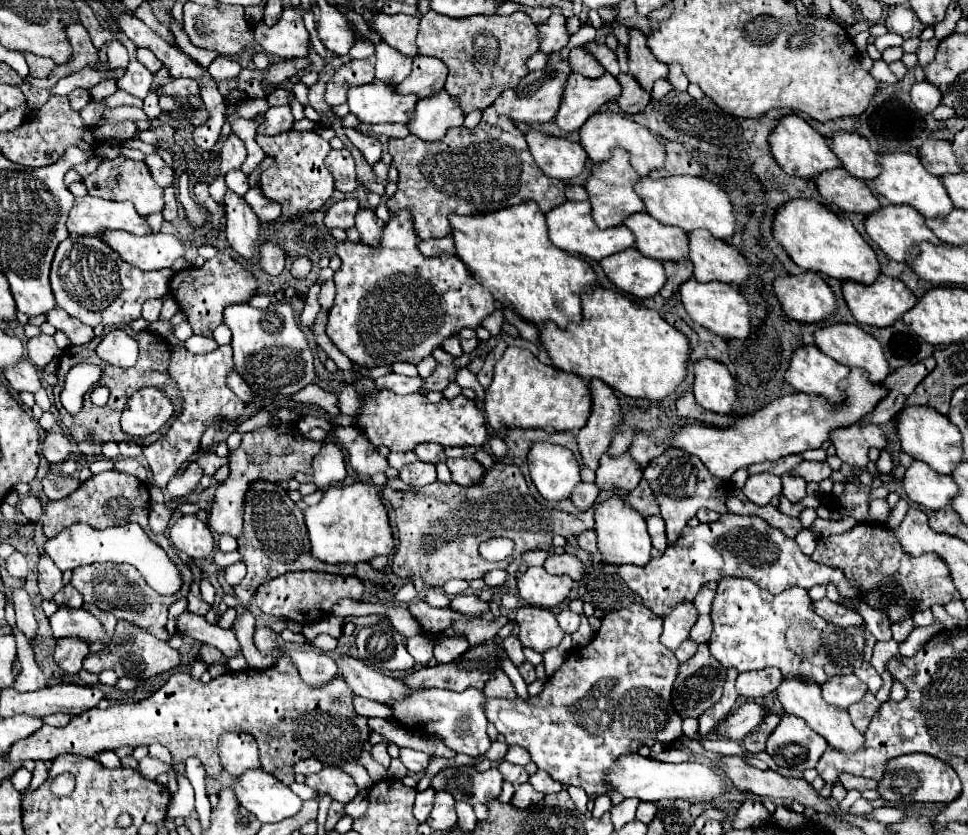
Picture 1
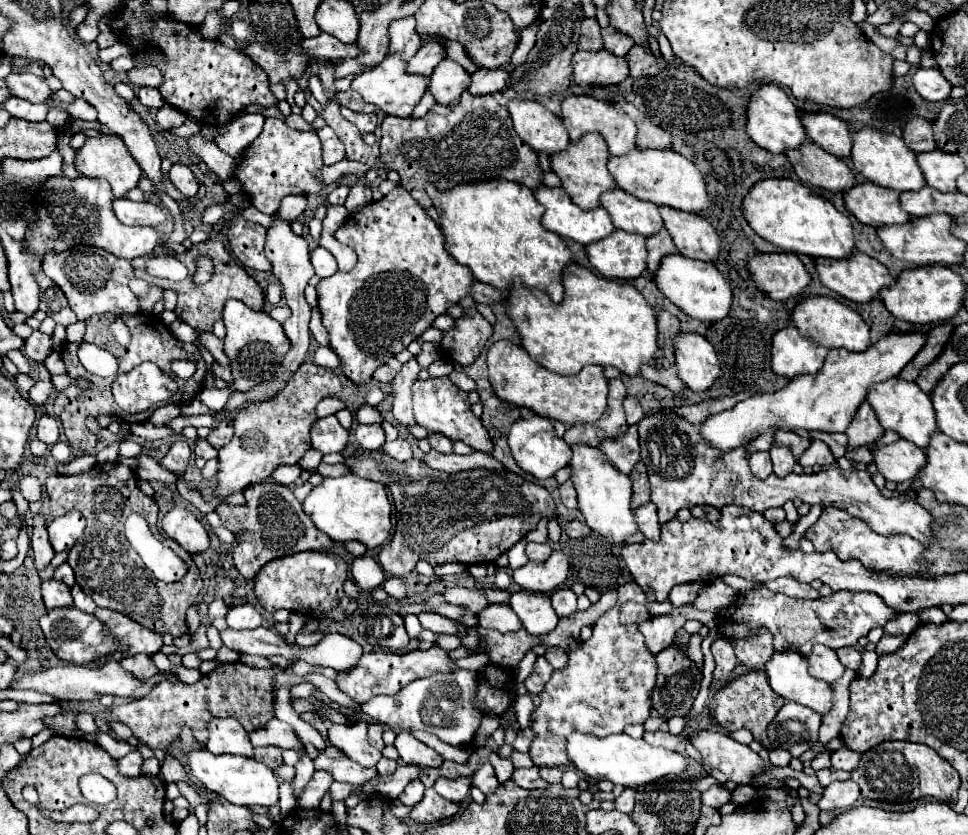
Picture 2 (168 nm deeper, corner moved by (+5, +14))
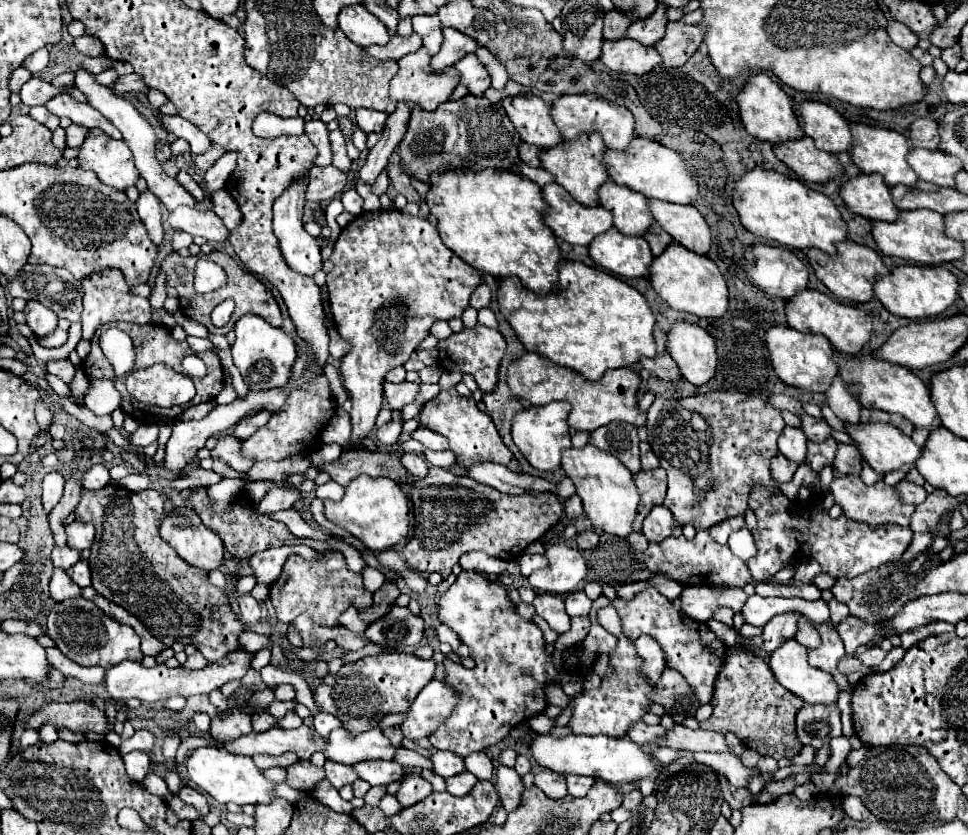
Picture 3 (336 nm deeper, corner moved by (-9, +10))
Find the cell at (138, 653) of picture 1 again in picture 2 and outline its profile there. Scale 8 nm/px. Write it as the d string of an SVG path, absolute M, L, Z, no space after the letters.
M96 607L94 615L98 619L102 619L104 625L108 625L108 629L112 631L112 635L116 635L120 639L120 651L126 657L132 657L138 653L154 655L162 647L162 637L158 633L144 629L140 623L132 621L130 617L126 617L122 613Z

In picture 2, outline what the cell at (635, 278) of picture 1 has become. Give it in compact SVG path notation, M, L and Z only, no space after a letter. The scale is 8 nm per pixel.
M614 229L608 237L594 241L586 247L590 263L608 279L636 279L646 269L646 245L644 237Z

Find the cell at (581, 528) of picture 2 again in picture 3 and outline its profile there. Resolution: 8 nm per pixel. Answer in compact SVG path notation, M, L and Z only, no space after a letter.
M582 531L576 535L576 545L580 549L594 549L598 545L598 535L594 531Z

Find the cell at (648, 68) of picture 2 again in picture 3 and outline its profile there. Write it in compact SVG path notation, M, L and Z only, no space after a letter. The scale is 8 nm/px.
M680 21L668 23L666 35L654 45L658 55L662 57L662 67L670 69L684 65L700 47L702 35L704 31L696 25L684 25Z

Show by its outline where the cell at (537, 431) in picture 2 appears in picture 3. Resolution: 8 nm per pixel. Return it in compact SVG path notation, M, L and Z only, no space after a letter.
M552 401L542 407L528 407L514 417L512 423L512 439L518 445L520 453L526 461L538 471L556 471L560 469L560 455L564 449L570 449L570 433L568 433L568 413L570 403L566 401Z

